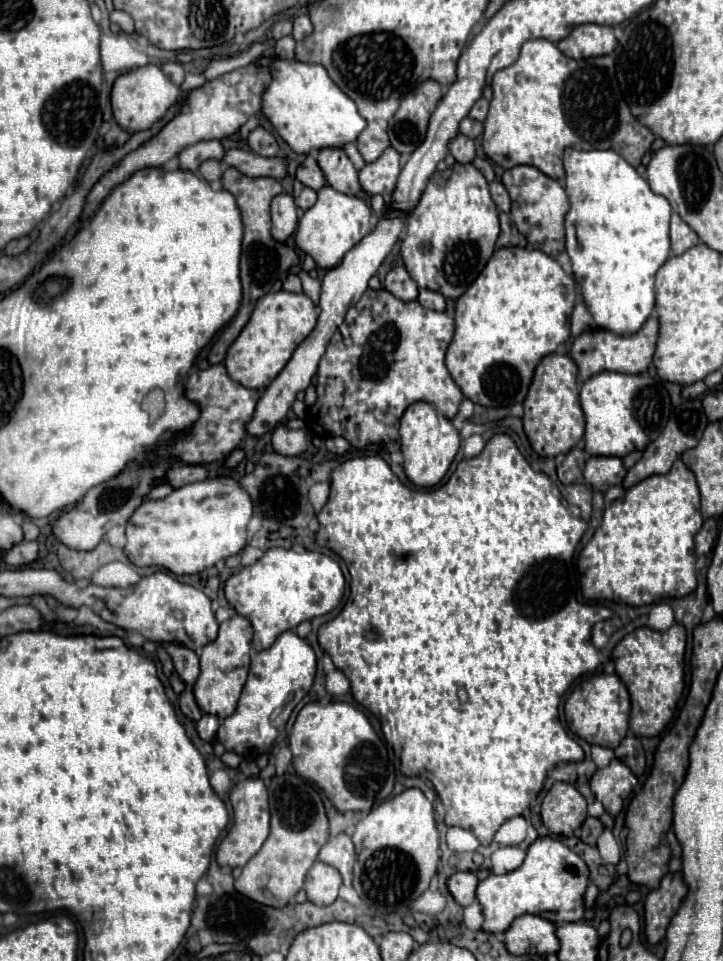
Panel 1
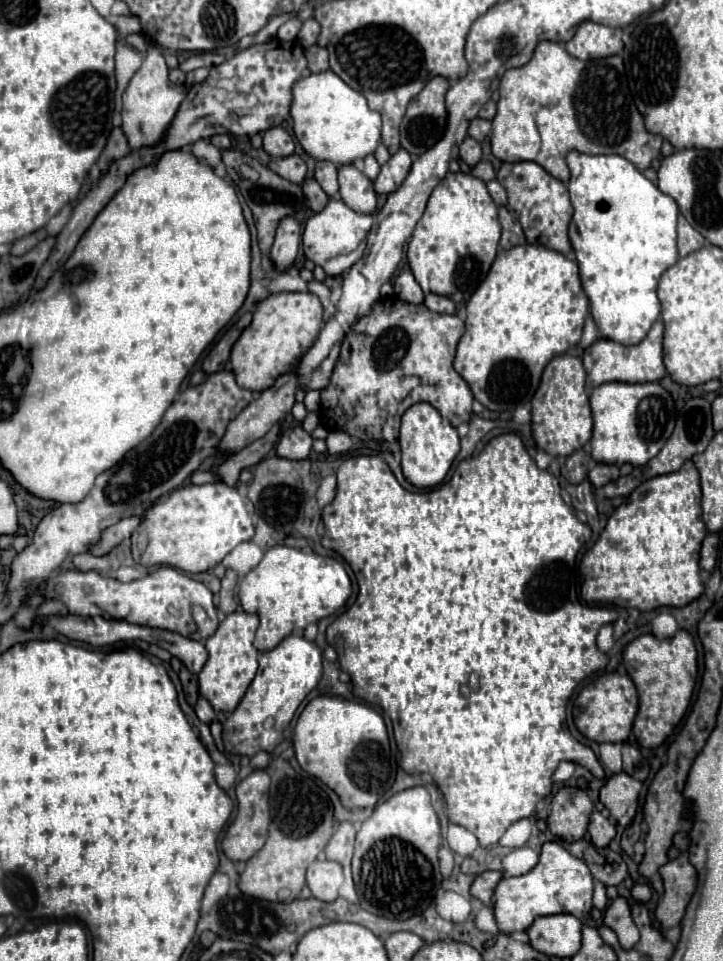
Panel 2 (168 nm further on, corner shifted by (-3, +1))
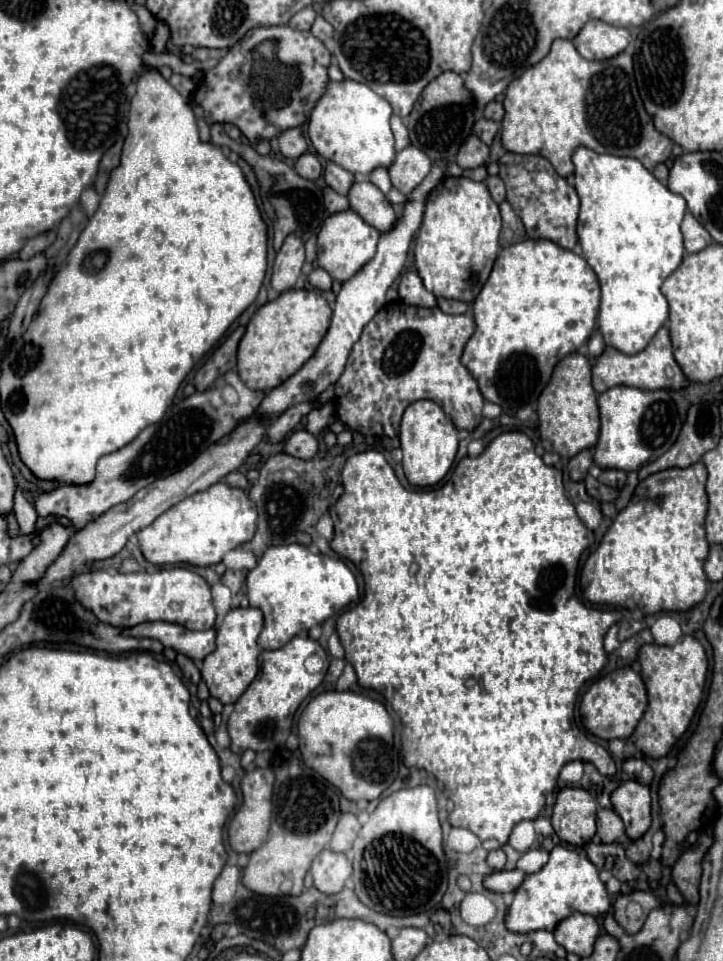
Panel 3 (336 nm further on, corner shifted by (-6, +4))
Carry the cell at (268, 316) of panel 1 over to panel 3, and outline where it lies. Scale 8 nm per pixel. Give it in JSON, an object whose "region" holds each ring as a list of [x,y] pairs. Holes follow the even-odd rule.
{"region":[[[287,290],[273,302],[261,306],[241,342],[237,352],[239,378],[253,390],[273,390],[293,376],[317,350],[331,322],[331,308],[321,290]]]}

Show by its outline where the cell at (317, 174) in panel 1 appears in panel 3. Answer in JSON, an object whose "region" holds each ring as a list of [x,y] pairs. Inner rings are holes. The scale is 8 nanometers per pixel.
{"region":[[[327,162],[327,166],[325,166],[325,182],[327,182],[335,192],[347,194],[347,192],[351,190],[353,182],[355,182],[355,176],[353,176],[349,170],[341,168],[339,164]]]}

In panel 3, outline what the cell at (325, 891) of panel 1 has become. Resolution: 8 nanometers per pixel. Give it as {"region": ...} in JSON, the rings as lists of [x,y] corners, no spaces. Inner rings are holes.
{"region":[[[325,848],[311,864],[315,888],[323,894],[337,894],[345,888],[345,880],[351,876],[351,862],[343,852]]]}

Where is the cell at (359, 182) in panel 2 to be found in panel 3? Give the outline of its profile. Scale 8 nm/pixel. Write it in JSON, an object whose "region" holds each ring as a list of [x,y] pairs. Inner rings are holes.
{"region":[[[355,182],[347,198],[351,202],[351,210],[357,212],[369,226],[377,228],[377,232],[393,230],[397,214],[379,188],[373,188],[369,182]]]}

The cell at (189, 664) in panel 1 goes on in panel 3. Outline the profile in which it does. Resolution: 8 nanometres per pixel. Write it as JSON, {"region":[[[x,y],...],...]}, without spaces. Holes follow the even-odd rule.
{"region":[[[153,622],[153,624],[139,624],[137,628],[125,630],[125,634],[133,634],[137,638],[155,638],[163,646],[173,648],[175,652],[181,652],[193,660],[203,660],[207,654],[215,650],[215,628],[209,630],[187,630],[179,624],[169,622]]]}

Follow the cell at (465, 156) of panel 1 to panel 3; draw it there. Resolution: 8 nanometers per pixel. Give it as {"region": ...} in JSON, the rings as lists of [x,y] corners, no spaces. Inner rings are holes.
{"region":[[[469,136],[469,140],[465,140],[465,144],[459,148],[457,164],[461,168],[477,168],[487,164],[487,158],[489,158],[489,146],[481,142],[477,136]]]}

